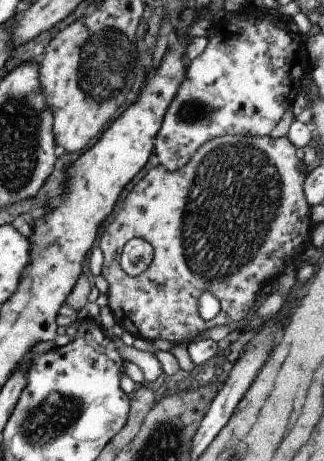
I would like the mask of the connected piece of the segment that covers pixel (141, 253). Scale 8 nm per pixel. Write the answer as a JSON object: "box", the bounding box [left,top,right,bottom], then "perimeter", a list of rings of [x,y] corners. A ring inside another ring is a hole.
{"box":[118,238,153,276],"perimeter":[[[130,238],[119,253],[118,263],[126,276],[139,276],[153,258],[152,246],[142,238]]]}

